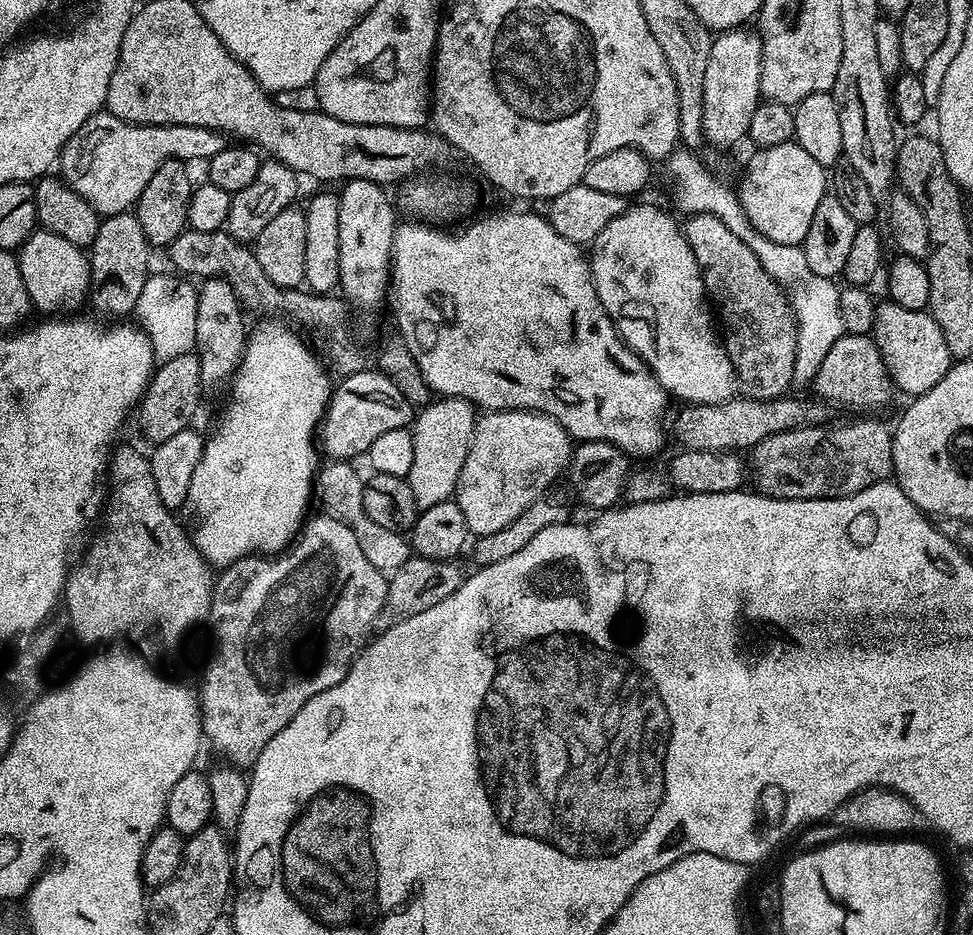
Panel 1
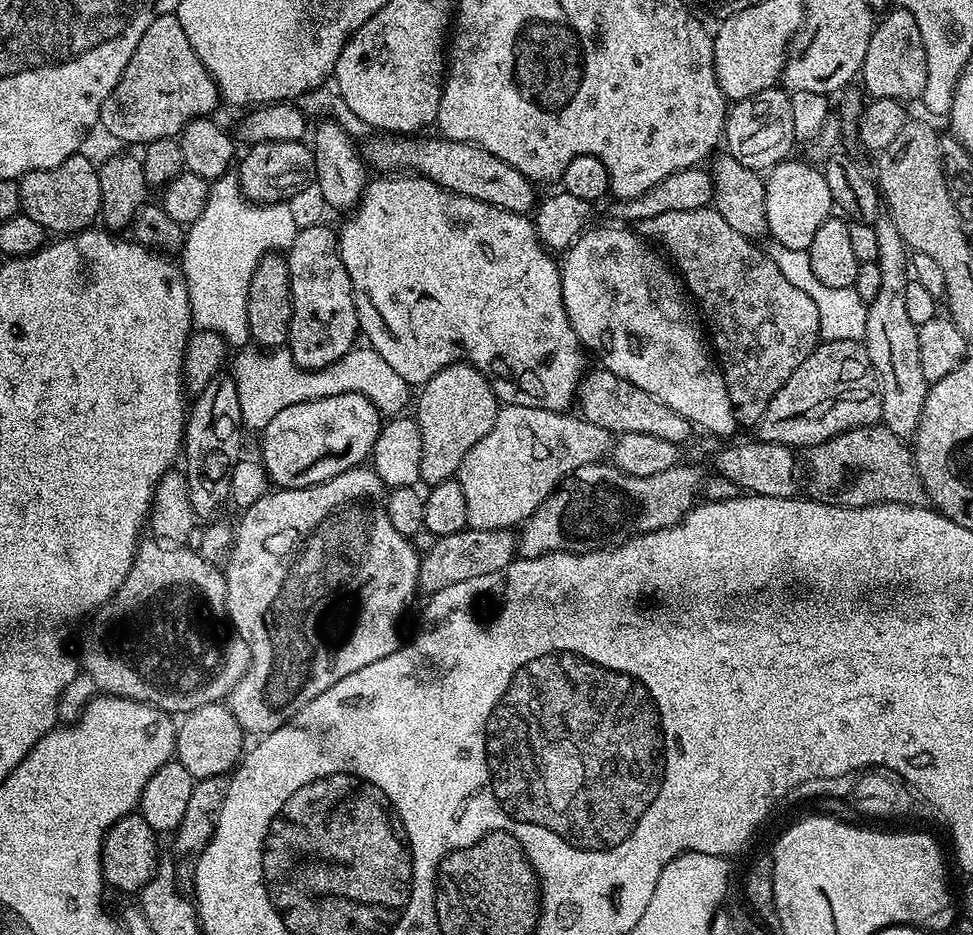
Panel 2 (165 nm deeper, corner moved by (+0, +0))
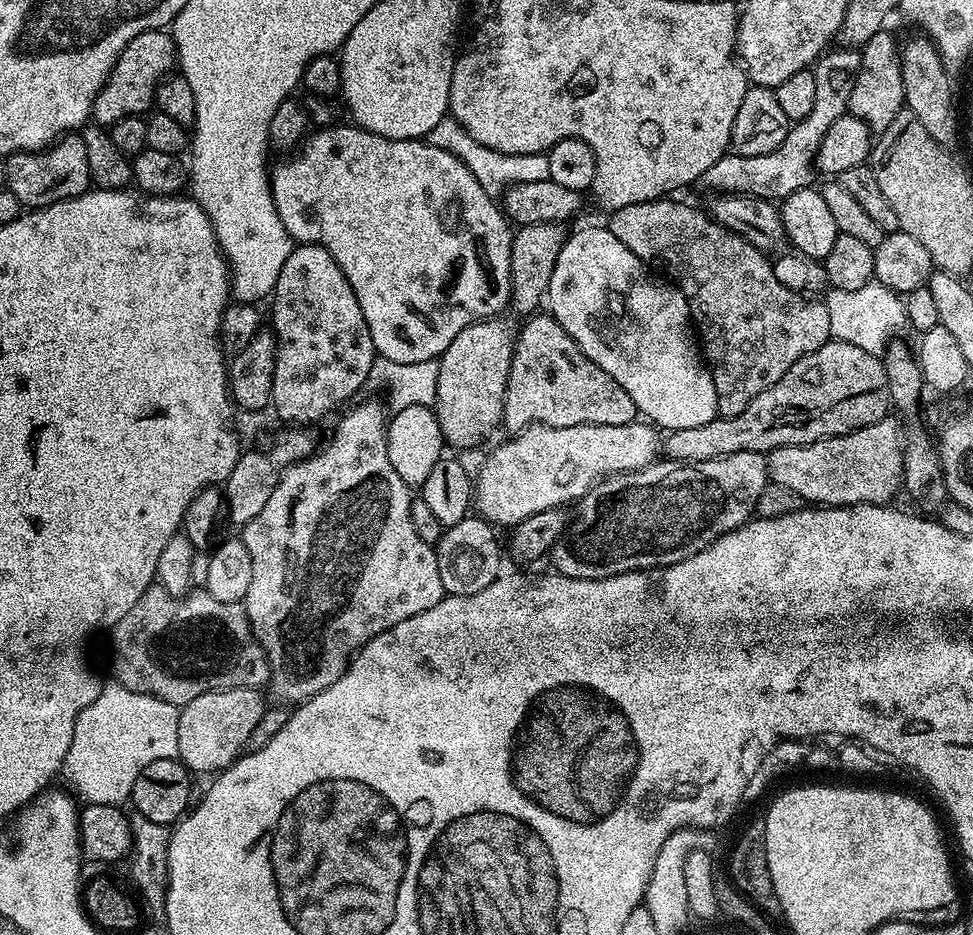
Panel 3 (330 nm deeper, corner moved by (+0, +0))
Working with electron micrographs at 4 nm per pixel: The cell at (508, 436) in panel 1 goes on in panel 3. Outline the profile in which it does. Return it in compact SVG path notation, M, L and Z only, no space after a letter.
M633 422L622 426L566 426L555 428L545 424L530 424L515 433L505 444L497 446L484 457L484 465L474 477L474 508L477 513L493 526L511 526L538 514L538 510L550 510L571 505L585 496L597 480L613 476L619 472L642 470L657 459L662 448L662 440L657 429L648 422Z

